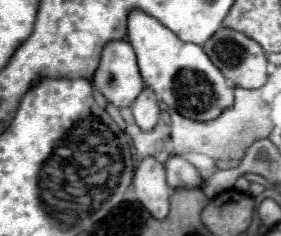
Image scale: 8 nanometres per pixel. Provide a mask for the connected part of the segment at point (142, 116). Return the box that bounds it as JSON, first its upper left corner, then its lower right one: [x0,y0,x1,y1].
[131,88,159,130]

